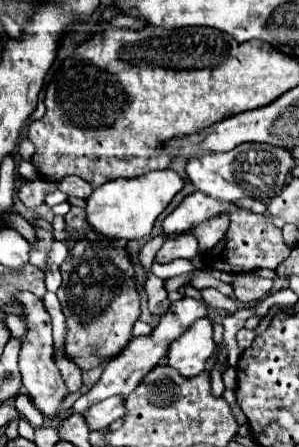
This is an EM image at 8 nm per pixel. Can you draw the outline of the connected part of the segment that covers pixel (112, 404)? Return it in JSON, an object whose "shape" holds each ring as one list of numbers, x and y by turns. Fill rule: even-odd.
{"shape":[[113,395,97,405,93,405,87,415,85,421,89,425,91,431,95,429,103,429,107,425,111,425,115,419,121,419,125,415,125,397,123,395]]}

